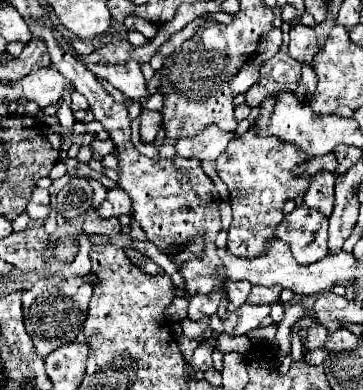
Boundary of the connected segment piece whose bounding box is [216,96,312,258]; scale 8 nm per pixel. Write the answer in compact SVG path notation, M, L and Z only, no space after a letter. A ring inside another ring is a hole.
M276 96L264 98L264 102L260 104L260 114L256 118L256 124L240 138L230 140L228 148L216 160L218 176L228 186L230 206L234 212L228 230L228 250L234 256L242 258L254 258L268 252L268 242L276 238L274 230L282 222L284 202L304 196L312 180L310 174L296 174L298 166L308 162L304 150L292 142L268 134L270 116L276 106L274 98Z

